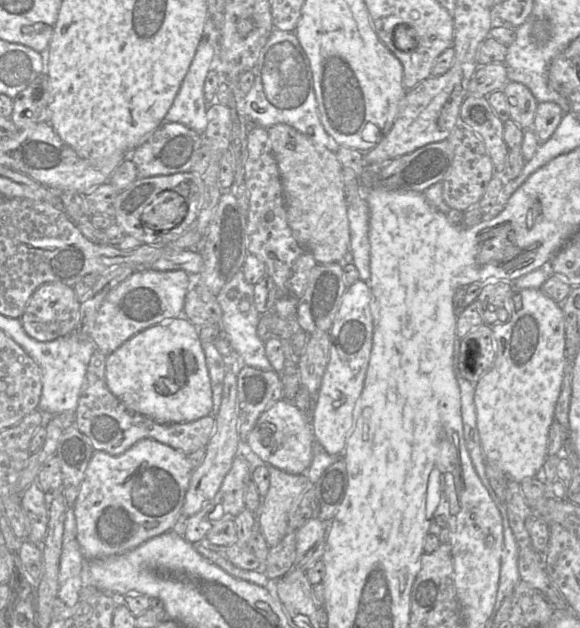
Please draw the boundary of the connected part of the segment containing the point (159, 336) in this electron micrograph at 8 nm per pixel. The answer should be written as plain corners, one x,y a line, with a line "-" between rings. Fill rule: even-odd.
181,313
178,318
152,325
106,356
106,384
128,409
159,424
196,421
212,411
212,390
199,329

